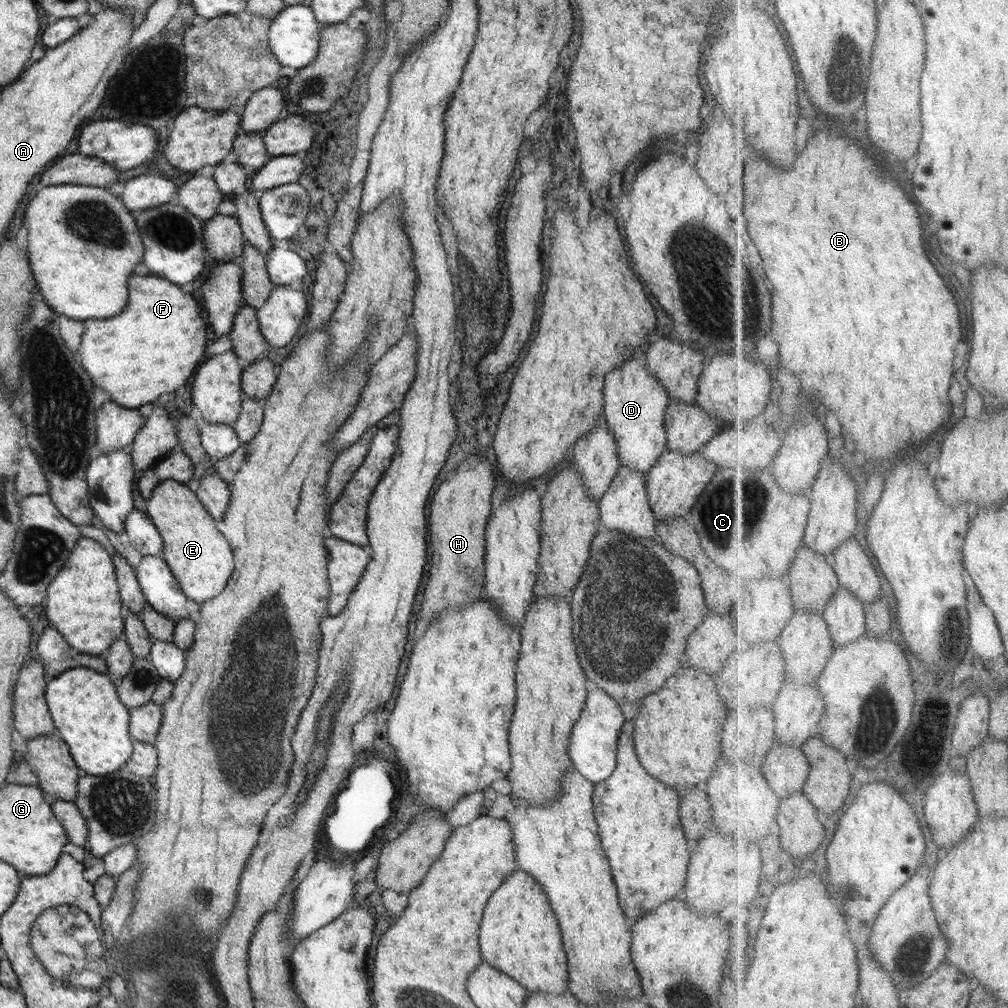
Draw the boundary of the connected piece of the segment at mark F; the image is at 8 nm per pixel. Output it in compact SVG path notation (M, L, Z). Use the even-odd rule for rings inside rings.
M132 276L128 280L128 306L120 316L106 320L86 320L78 356L82 368L88 372L92 382L110 394L110 400L123 408L138 409L144 404L155 404L161 394L181 392L186 380L195 373L204 356L206 328L202 308L192 294L186 294L176 283L158 276Z

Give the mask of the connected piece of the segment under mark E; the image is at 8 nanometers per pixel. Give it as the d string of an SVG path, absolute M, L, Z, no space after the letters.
M176 480L162 481L146 501L146 513L162 535L162 557L178 580L182 592L200 604L218 596L232 576L234 555L228 539L220 534L216 520L195 492L187 484Z

